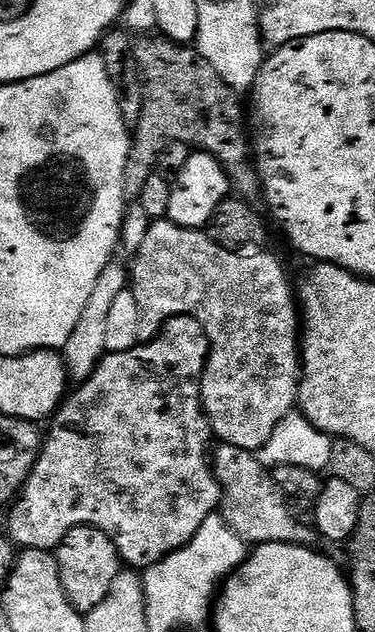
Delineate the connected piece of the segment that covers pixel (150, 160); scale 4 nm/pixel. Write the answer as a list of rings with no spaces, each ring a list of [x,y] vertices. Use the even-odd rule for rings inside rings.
[[[166,37],[153,38],[140,38],[135,45],[137,65],[143,77],[143,108],[139,126],[133,131],[131,156],[125,165],[124,196],[137,201],[145,181],[156,174],[164,149],[174,143],[183,143],[223,163],[235,186],[234,194],[252,205],[258,204],[261,184],[256,164],[251,160],[253,143],[249,138],[248,120],[247,123],[243,120],[240,92],[225,85],[217,69],[213,69],[194,46],[175,43]]]

